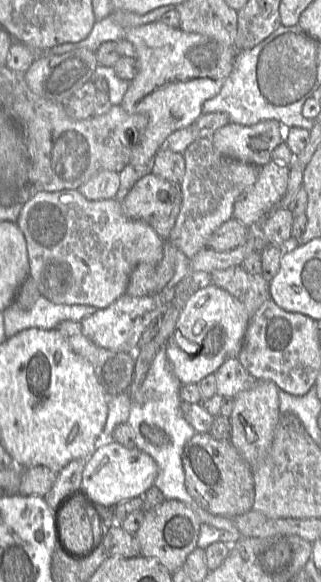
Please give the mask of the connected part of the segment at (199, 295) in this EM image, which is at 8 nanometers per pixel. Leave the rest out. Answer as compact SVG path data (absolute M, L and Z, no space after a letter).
M214 284L194 293L182 310L166 347L168 362L180 383L198 384L226 360L237 358L250 318L242 302Z

